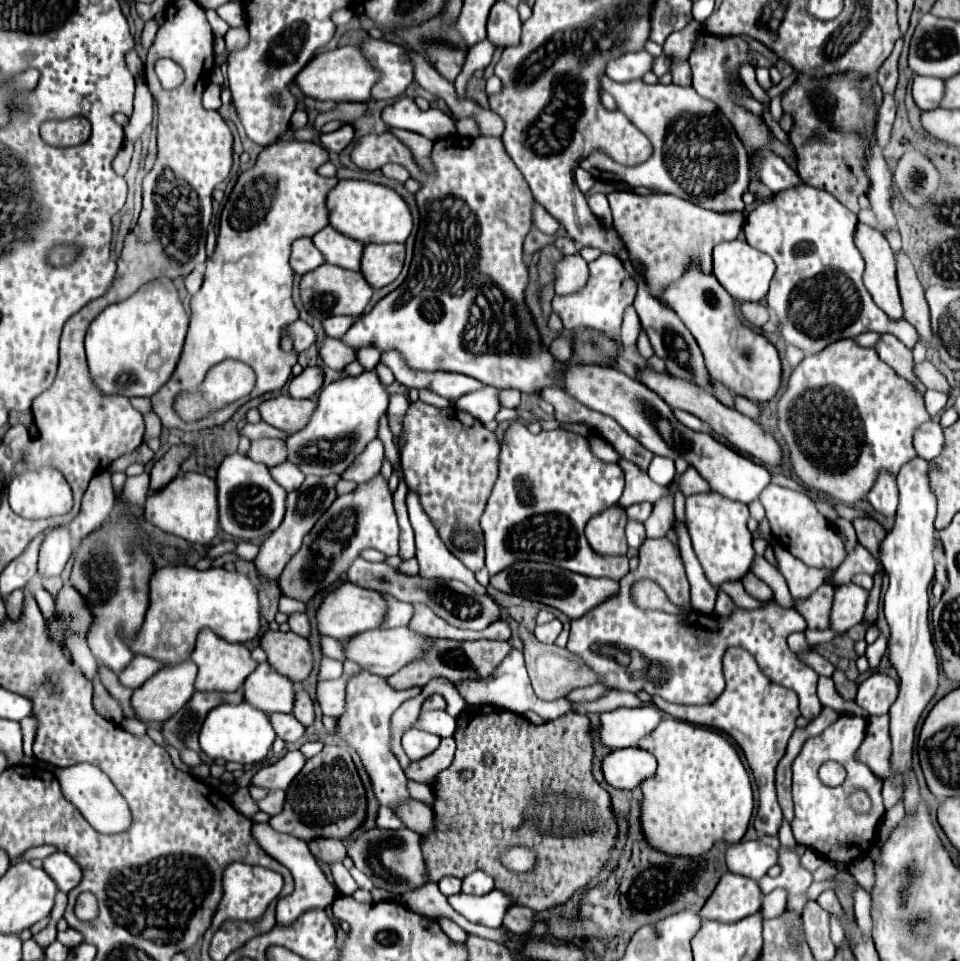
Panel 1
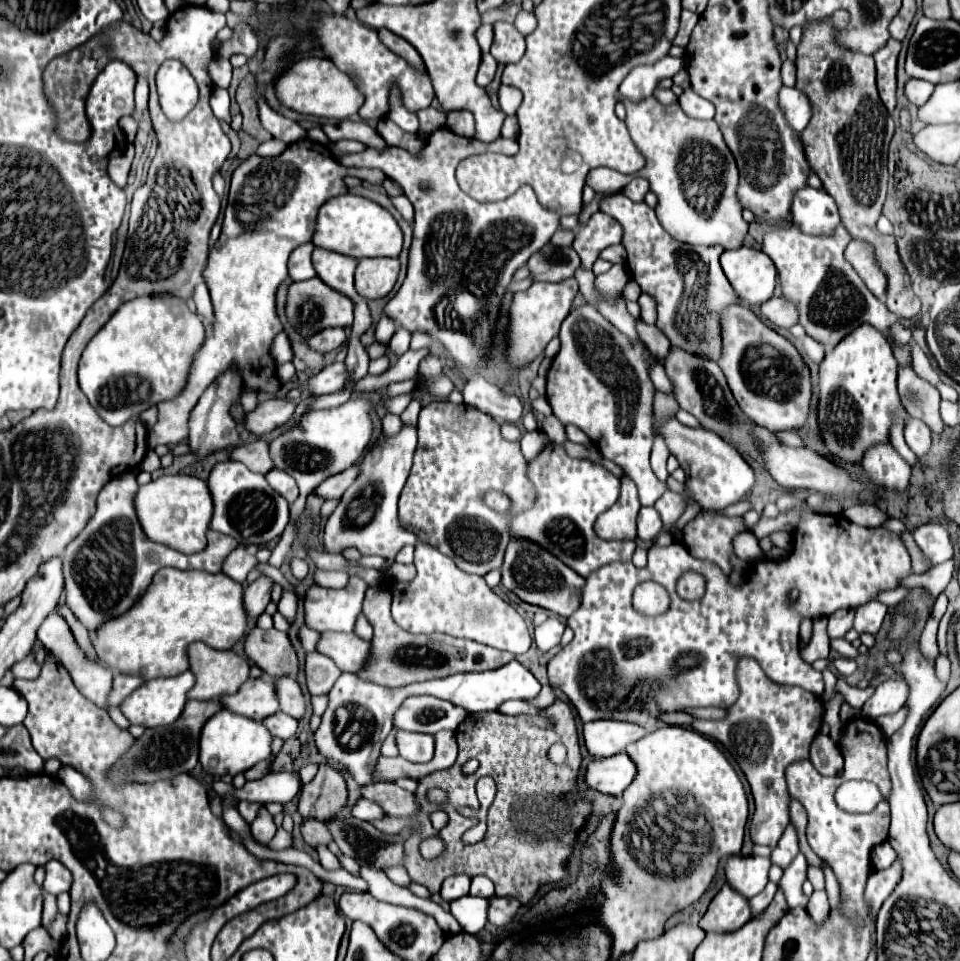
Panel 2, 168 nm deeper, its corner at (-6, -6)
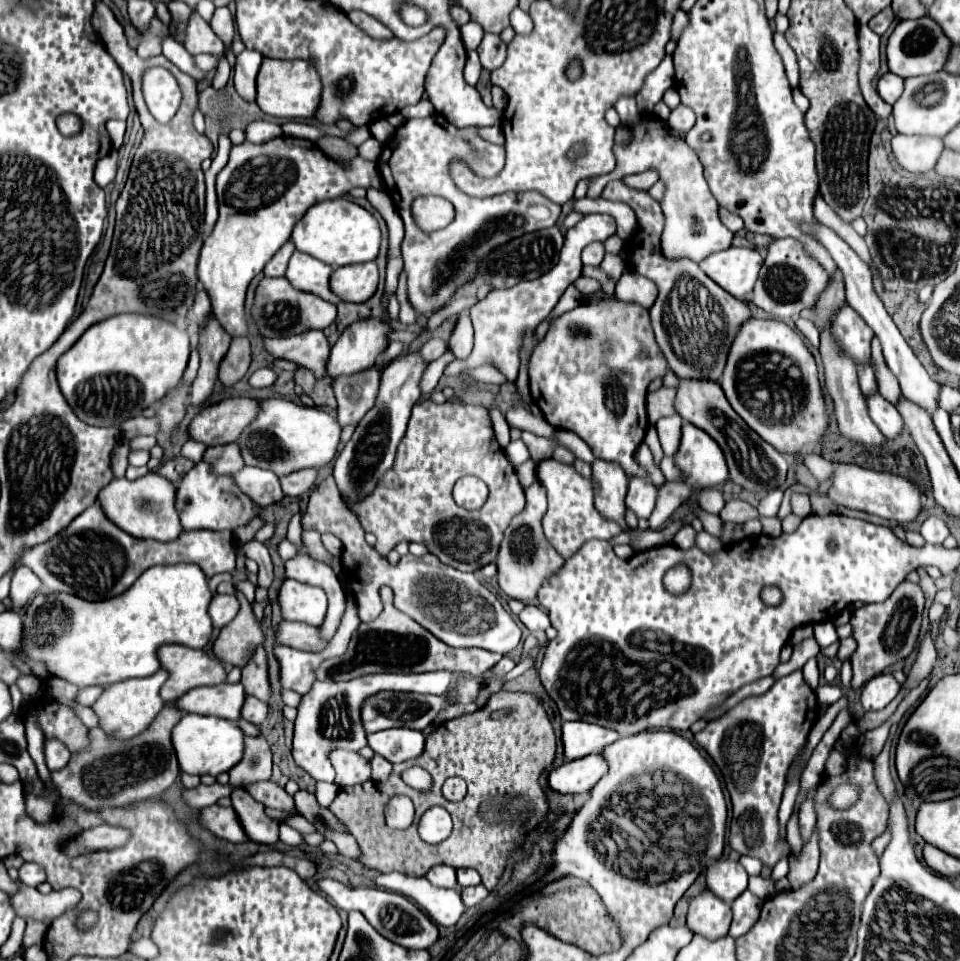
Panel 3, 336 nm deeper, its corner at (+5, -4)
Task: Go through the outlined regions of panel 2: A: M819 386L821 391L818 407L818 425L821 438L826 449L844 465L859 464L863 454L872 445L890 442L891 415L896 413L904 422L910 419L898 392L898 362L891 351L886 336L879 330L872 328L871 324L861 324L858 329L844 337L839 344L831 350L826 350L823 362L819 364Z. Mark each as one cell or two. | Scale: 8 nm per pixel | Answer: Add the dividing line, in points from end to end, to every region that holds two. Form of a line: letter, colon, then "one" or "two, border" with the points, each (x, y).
A: one

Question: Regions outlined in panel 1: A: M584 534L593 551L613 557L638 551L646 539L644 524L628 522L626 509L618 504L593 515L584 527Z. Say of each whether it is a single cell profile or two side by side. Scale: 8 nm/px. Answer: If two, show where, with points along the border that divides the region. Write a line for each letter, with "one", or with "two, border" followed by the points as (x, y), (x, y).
A: two, border (628, 522), (624, 527), (624, 534), (629, 551)

